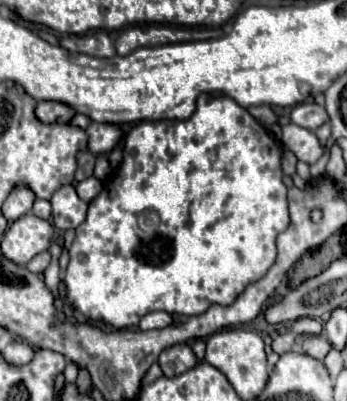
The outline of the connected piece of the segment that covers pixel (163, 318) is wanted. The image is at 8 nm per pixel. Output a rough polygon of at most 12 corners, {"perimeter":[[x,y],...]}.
{"perimeter":[[164,311],[148,313],[140,319],[142,331],[164,329],[172,317]]}

